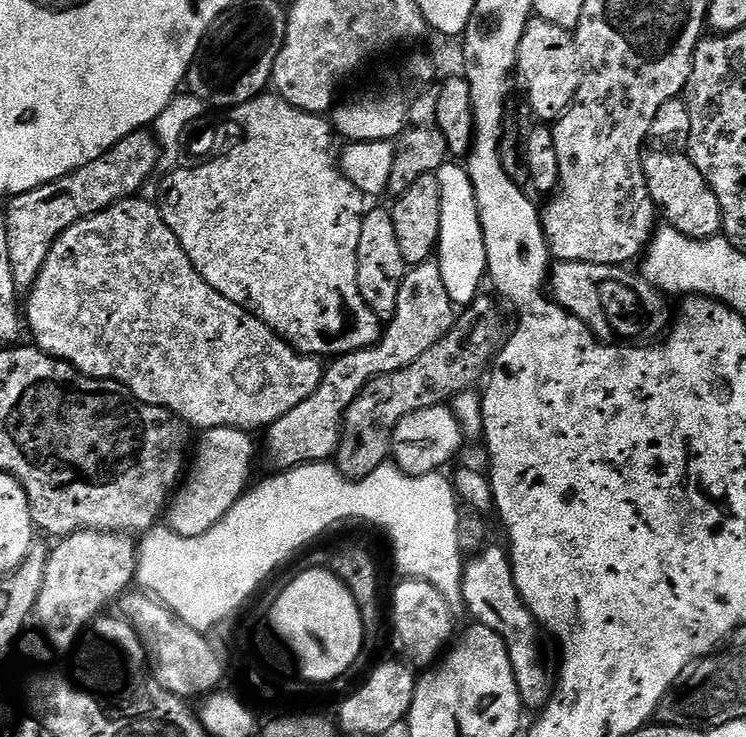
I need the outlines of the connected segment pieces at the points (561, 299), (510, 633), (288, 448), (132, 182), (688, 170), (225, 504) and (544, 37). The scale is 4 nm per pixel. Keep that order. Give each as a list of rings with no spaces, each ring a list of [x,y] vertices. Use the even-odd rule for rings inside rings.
[[[556,260],[550,268],[550,296],[555,300],[559,308],[578,318],[582,323],[587,324],[592,329],[597,340],[605,344],[616,344],[616,328],[612,325],[612,316],[608,312],[618,308],[618,302],[614,298],[604,298],[602,296],[602,286],[600,282],[612,278],[612,280],[622,280],[626,284],[636,286],[635,271],[624,266],[615,264],[587,264],[586,262],[566,262]],[[552,288],[552,292],[551,292]]]
[[[485,546],[465,563],[464,577],[460,585],[464,595],[463,607],[468,608],[469,614],[473,616],[471,619],[475,623],[485,624],[504,640],[521,705],[525,709],[543,708],[550,695],[550,680],[548,684],[548,672],[540,665],[541,629],[536,617],[518,594],[518,586],[512,577],[512,562],[507,551],[503,547]]]
[[[435,259],[427,260],[425,264],[417,264],[409,267],[404,273],[404,281],[398,290],[398,306],[391,320],[387,321],[383,329],[380,341],[371,344],[369,348],[363,348],[357,352],[347,352],[344,356],[335,357],[325,367],[324,376],[320,380],[318,390],[306,398],[306,402],[298,402],[290,414],[282,414],[275,422],[268,425],[263,433],[264,444],[262,440],[262,456],[268,459],[268,464],[276,472],[286,472],[290,468],[297,468],[303,464],[323,464],[331,461],[336,455],[336,450],[340,445],[340,429],[344,427],[344,415],[348,407],[354,402],[354,398],[360,396],[360,392],[374,378],[382,374],[390,374],[394,370],[402,370],[410,366],[434,342],[438,342],[445,334],[449,332],[456,322],[458,312],[450,302],[450,294],[446,294],[446,286],[442,286],[442,270]]]
[[[151,131],[131,132],[129,136],[122,138],[122,142],[106,150],[102,158],[94,158],[94,162],[86,162],[86,166],[54,182],[11,197],[3,219],[10,246],[10,270],[14,270],[17,289],[31,288],[54,242],[67,228],[74,226],[74,222],[98,214],[114,206],[119,200],[130,200],[143,193],[140,191],[156,168],[158,154],[160,148]]]
[[[656,150],[660,152],[643,153],[644,177],[650,190],[650,198],[656,203],[663,223],[669,228],[678,230],[686,238],[708,240],[711,236],[721,235],[724,223],[720,200],[710,190],[706,178],[698,174],[698,166],[694,166],[687,155],[676,150]]]
[[[210,428],[201,436],[197,444],[195,441],[186,475],[166,508],[167,527],[180,536],[201,536],[213,528],[248,491],[256,456],[258,460],[257,441],[255,444],[245,429]]]
[[[539,18],[529,20],[522,34],[522,42],[516,51],[515,75],[524,83],[524,92],[528,95],[528,104],[540,122],[555,122],[560,115],[572,105],[572,99],[580,81],[580,59],[576,56],[576,42],[573,33],[562,30],[558,26],[550,26],[550,22]]]

